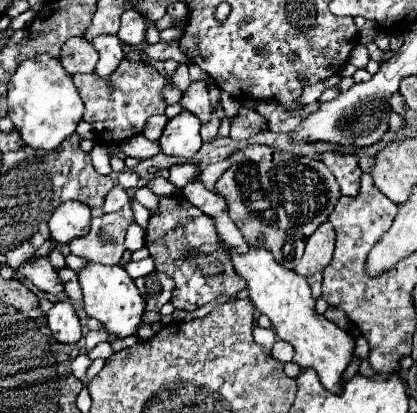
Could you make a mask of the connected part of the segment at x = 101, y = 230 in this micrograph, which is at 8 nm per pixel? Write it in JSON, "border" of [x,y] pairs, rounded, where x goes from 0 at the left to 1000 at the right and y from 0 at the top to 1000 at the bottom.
{"border":[[[297,496],[288,511],[225,525],[211,569],[173,579],[173,588],[163,588],[168,613],[225,637],[278,642],[293,627],[297,569],[317,535],[321,516],[312,496]]]}

